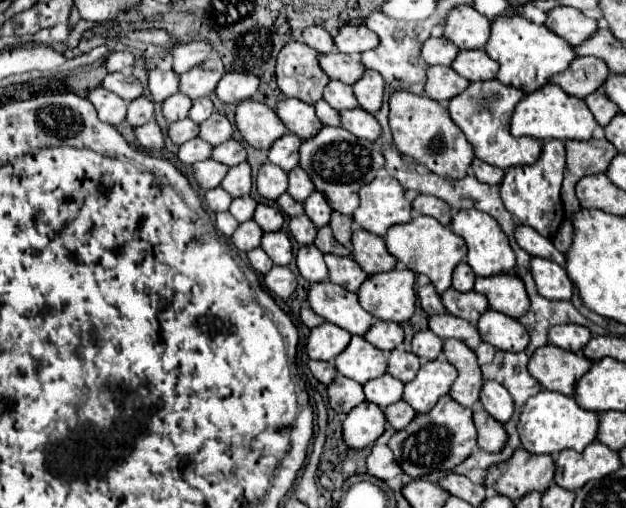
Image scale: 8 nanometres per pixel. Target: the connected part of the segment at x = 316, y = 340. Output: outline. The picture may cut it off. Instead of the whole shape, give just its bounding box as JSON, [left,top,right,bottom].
[306,323,352,361]

